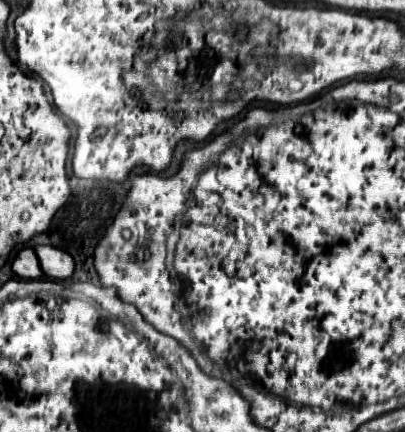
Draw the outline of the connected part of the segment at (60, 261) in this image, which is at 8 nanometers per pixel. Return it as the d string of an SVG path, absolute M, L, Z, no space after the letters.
M35 245L33 249L35 249L39 263L41 263L41 269L47 277L67 279L67 277L73 275L75 263L73 263L73 257L67 251L51 247L51 245Z

